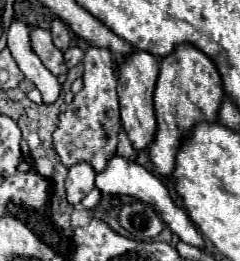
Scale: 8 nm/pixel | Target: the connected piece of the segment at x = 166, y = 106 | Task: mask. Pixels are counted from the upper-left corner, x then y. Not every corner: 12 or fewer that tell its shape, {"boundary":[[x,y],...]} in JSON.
{"boundary":[[193,45],[161,59],[149,147],[171,179],[179,139],[215,123],[223,83]]}

